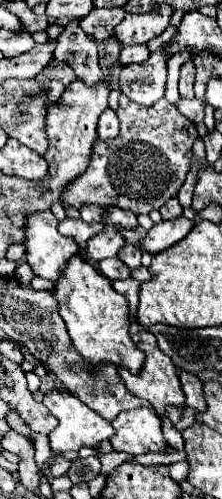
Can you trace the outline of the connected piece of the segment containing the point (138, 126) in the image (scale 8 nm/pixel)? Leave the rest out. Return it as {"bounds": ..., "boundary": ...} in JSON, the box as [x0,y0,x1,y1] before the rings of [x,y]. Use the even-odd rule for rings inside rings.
{"bounds":[60,95,198,215],"boundary":[[[122,95],[116,115],[120,121],[120,135],[112,141],[96,141],[88,171],[78,179],[74,179],[60,197],[64,207],[80,209],[82,205],[100,205],[100,207],[120,207],[136,215],[146,215],[152,209],[160,209],[168,199],[178,195],[178,189],[182,187],[188,173],[192,143],[198,139],[196,125],[190,119],[186,119],[166,99],[160,99],[152,107],[142,107],[136,105],[134,101],[128,101],[128,97]]]}

